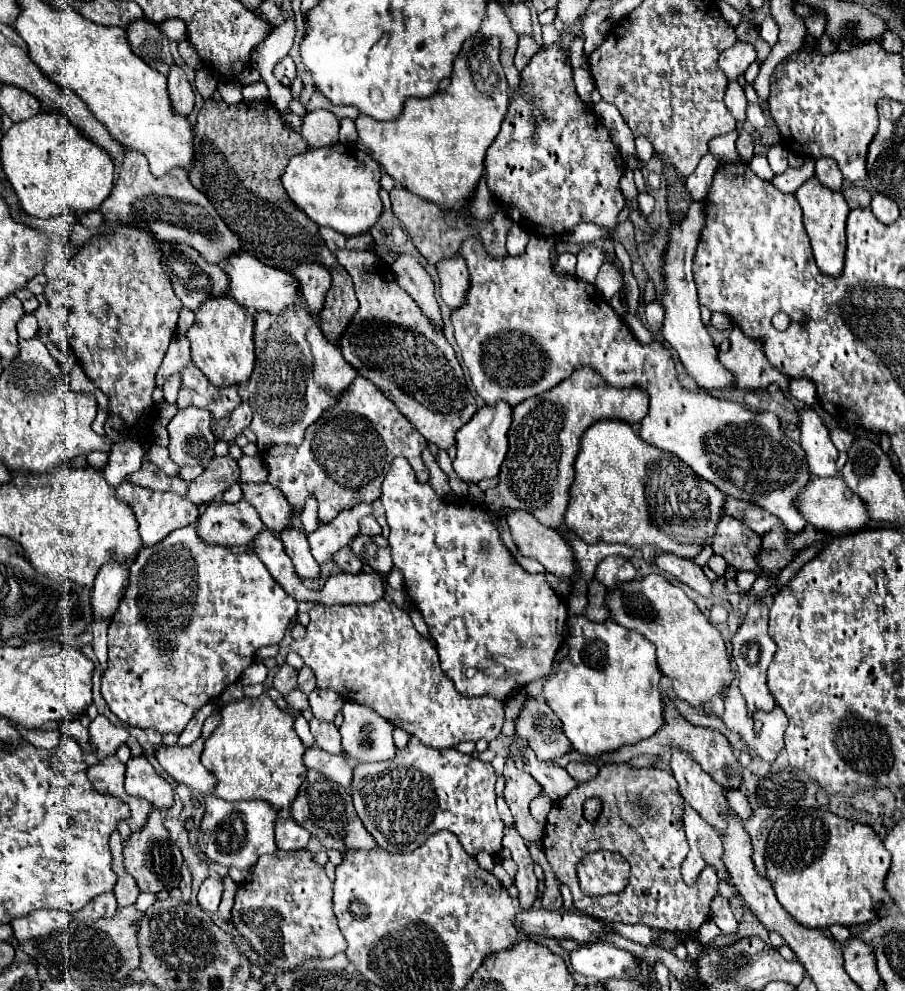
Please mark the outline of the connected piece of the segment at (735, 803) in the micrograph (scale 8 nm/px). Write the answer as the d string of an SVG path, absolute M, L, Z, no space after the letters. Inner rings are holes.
M736 789L736 791L726 791L726 799L728 799L728 803L730 803L730 807L732 807L732 811L736 813L736 817L740 817L742 821L744 819L748 819L750 815L750 807L748 807L748 801L746 801L746 797L744 797L744 793L740 791L740 789Z

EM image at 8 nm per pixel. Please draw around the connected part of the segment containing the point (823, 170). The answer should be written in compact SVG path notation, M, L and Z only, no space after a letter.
M830 157L816 159L816 179L832 191L838 191L842 187L842 181L844 181L840 169L836 167L836 161Z

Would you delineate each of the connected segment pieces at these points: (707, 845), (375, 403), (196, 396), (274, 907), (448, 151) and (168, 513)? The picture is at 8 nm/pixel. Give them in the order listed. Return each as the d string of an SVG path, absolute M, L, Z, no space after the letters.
M686 805L686 813L684 813L684 829L686 829L686 837L688 837L688 845L690 845L690 853L686 857L686 861L682 863L684 867L684 881L692 883L698 873L712 865L716 867L716 873L720 875L720 895L726 899L736 897L736 889L732 887L732 883L728 881L728 871L722 863L722 839L720 833L716 829L712 829L692 807Z
M358 377L348 387L348 391L340 397L336 407L328 409L318 423L306 429L306 437L302 445L276 445L264 453L264 461L268 465L268 483L278 487L288 503L292 503L294 511L304 509L304 499L308 495L316 495L318 499L318 519L322 523L330 523L340 511L354 507L356 503L372 503L380 497L380 487L384 481L384 475L388 473L388 467L392 465L392 459L404 457L410 461L418 483L428 481L428 469L422 463L422 451L426 449L426 441L422 435L414 429L414 425L400 415L396 405L374 385L368 383L368 379Z
M190 365L182 371L182 389L178 393L176 405L208 409L214 419L228 417L242 403L236 387L214 387L196 365Z
M278 849L276 855L260 857L250 871L250 881L244 881L236 891L230 923L242 941L278 973L294 971L304 961L324 959L324 955L334 957L346 947L332 913L332 881L308 849Z
M482 33L468 39L454 61L452 85L448 91L432 95L432 99L408 99L404 113L396 121L376 121L366 115L356 119L358 141L368 149L370 157L388 173L396 183L400 183L410 193L436 203L442 211L462 213L468 211L478 181L484 175L484 155L500 131L500 123L508 111L508 83L498 61L498 39L486 39Z
M122 481L122 485L116 487L116 499L122 499L124 503L128 503L132 507L132 511L136 513L136 519L140 523L140 537L144 541L144 545L156 545L160 543L168 533L186 527L186 525L194 525L198 519L198 507L194 503L190 503L186 497L180 497L176 493L156 493L144 487L136 487L132 483Z

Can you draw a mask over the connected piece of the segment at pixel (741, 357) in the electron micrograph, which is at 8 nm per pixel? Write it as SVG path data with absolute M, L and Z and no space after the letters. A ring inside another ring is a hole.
M740 327L732 329L730 339L730 351L720 353L720 363L736 375L738 389L766 389L770 383L776 383L784 391L788 377L768 363L760 339L748 339Z

